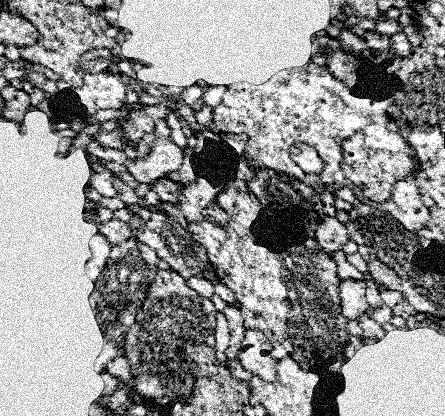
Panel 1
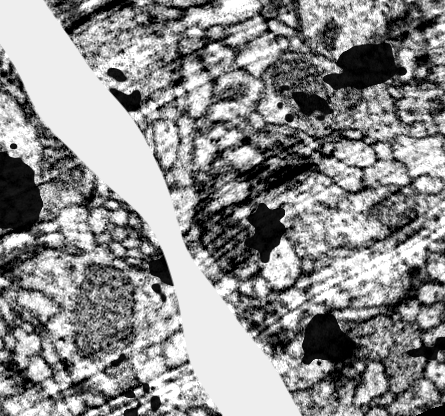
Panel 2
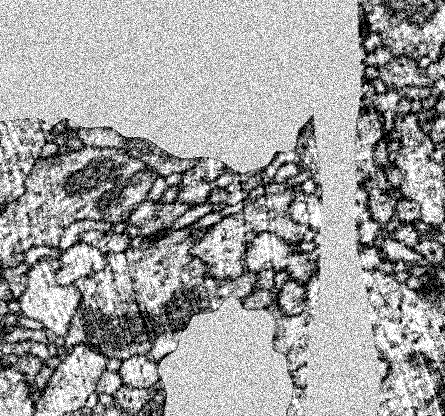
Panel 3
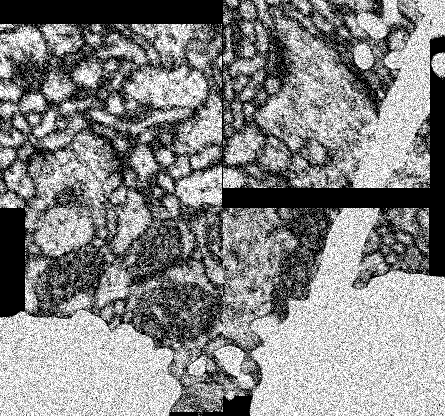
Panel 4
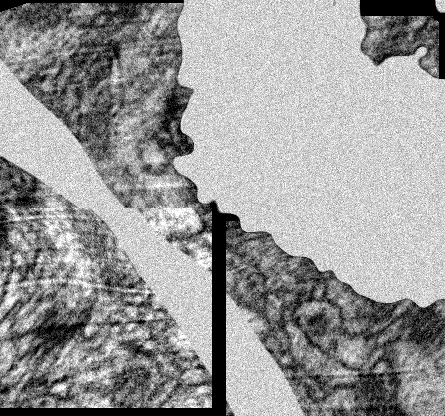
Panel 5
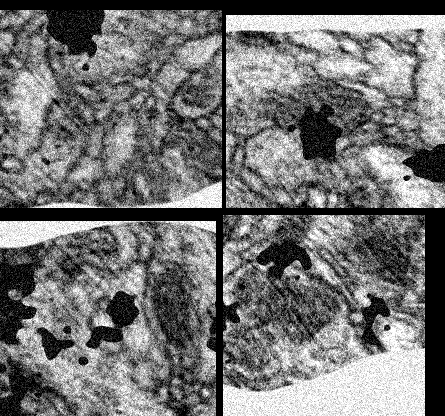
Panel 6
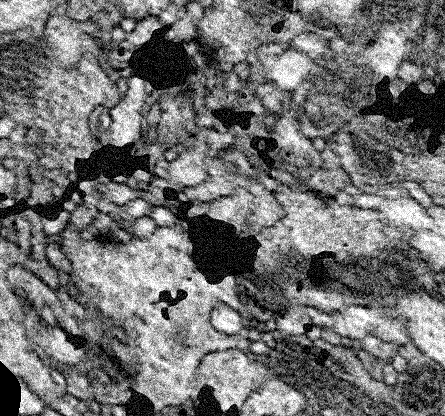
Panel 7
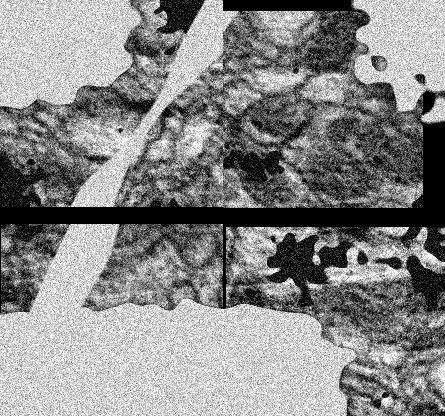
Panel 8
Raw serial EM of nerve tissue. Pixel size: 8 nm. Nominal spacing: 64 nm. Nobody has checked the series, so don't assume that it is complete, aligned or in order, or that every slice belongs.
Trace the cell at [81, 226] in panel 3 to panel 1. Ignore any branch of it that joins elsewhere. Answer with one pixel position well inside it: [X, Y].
[234, 366]

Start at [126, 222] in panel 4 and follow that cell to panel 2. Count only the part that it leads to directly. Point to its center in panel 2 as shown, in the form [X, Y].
[238, 35]

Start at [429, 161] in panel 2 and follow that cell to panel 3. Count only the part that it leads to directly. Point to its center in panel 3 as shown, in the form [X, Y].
[51, 305]

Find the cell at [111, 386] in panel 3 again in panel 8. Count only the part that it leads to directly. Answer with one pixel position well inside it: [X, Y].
[418, 375]

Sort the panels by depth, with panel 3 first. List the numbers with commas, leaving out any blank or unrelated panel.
3, 7, 1, 4, 8, 6, 5, 2

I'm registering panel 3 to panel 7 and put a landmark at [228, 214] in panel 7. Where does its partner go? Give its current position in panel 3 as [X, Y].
[259, 251]

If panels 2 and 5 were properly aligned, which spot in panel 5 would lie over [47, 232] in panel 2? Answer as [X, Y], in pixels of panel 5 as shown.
[86, 342]

